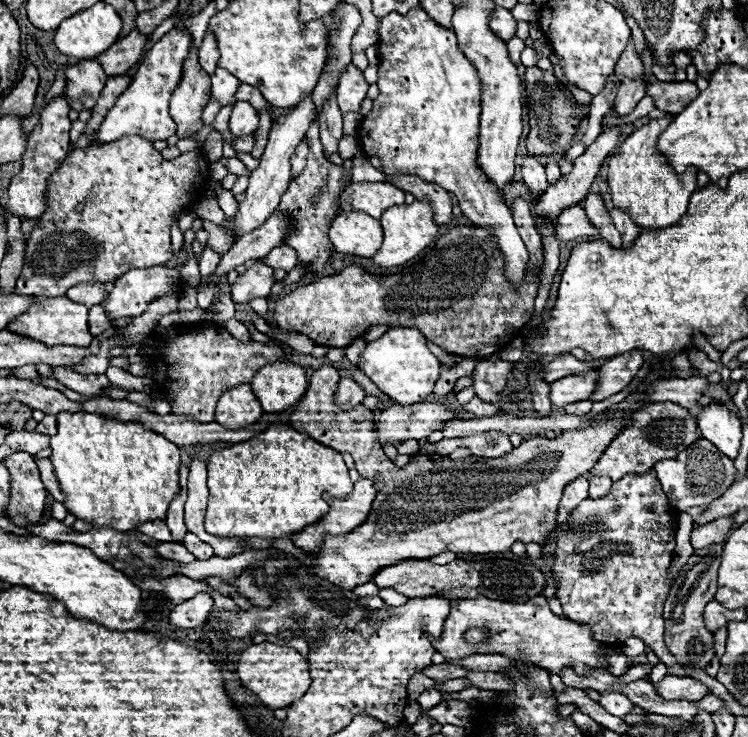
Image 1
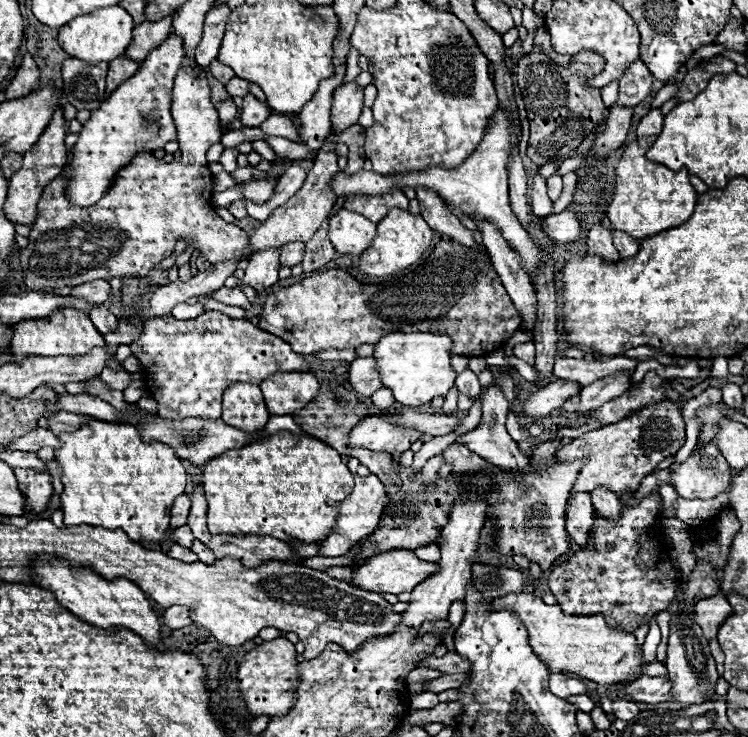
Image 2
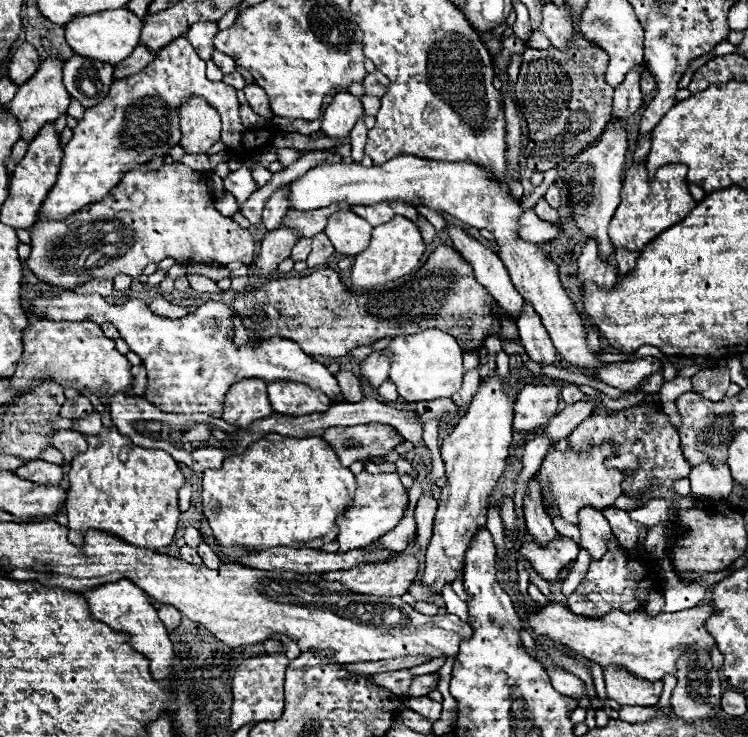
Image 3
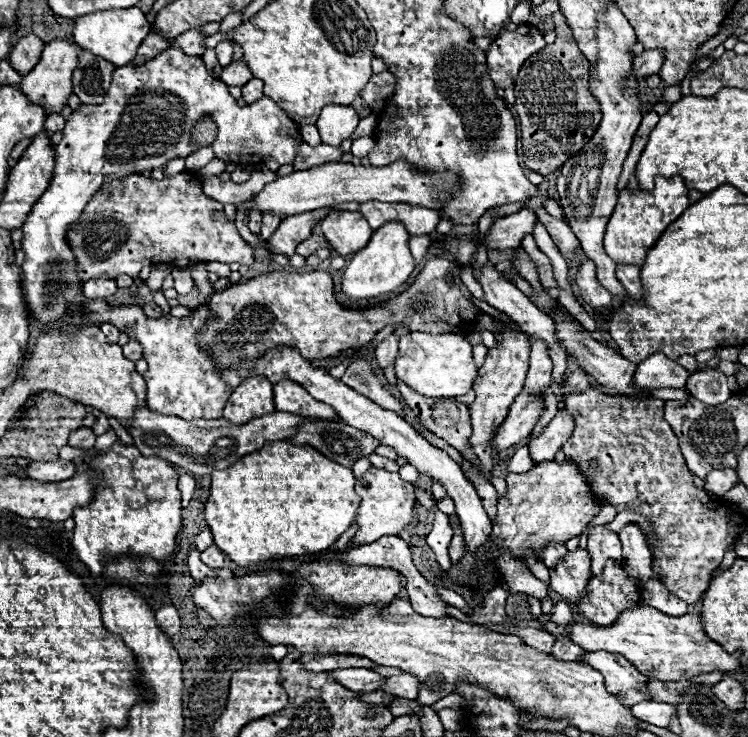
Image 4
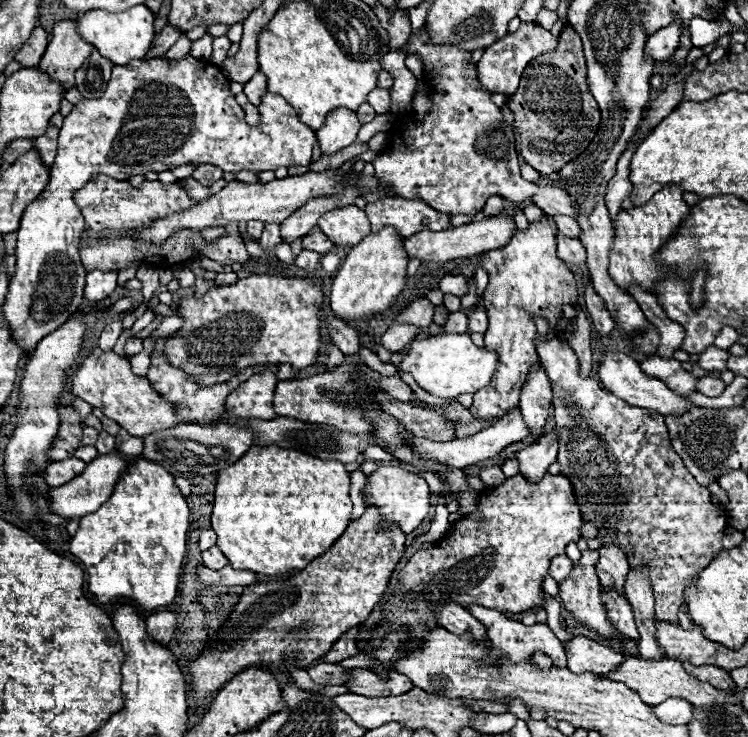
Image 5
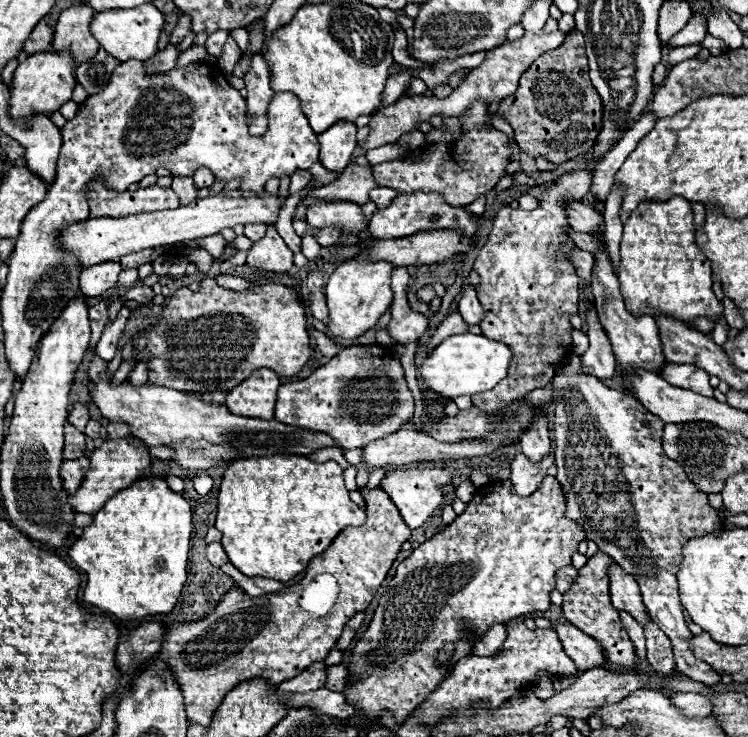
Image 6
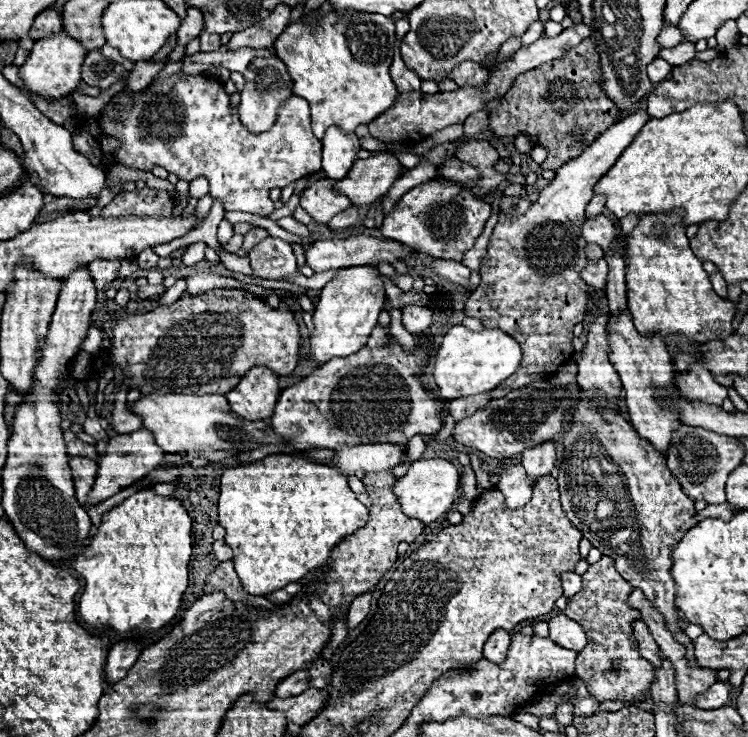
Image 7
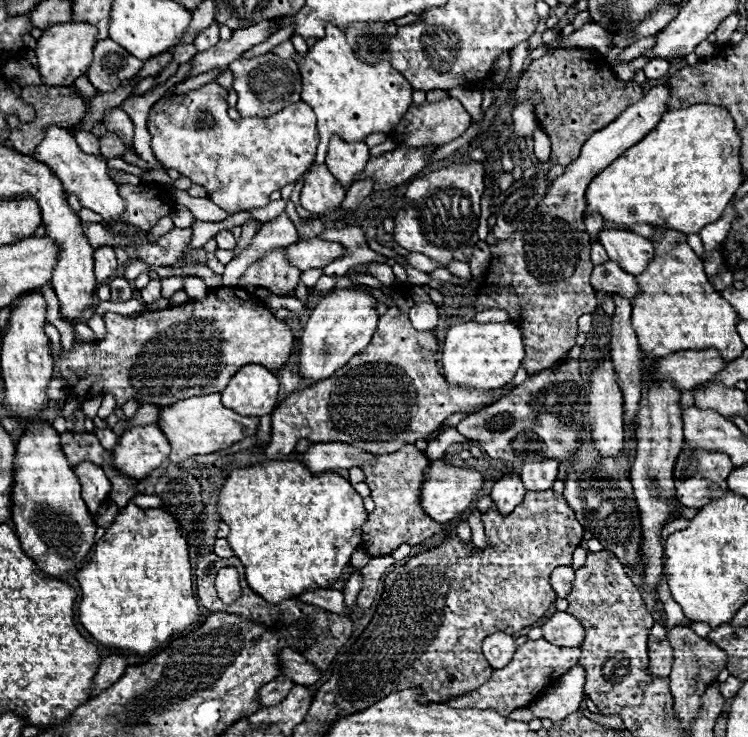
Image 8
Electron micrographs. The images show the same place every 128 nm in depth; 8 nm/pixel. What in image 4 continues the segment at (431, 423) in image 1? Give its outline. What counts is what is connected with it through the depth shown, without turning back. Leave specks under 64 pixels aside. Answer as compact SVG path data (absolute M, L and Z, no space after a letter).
M304 422L298 426L296 434L288 438L296 446L312 446L328 460L342 466L352 466L358 458L370 456L374 448L380 446L370 434L356 430L342 422Z

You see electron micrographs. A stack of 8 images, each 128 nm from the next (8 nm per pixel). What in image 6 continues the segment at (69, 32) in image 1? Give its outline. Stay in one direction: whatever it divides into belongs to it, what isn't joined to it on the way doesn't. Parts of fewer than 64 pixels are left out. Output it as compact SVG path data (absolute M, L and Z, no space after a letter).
M152 2L140 4L136 8L98 12L96 18L90 22L90 30L100 42L100 46L120 62L152 58L158 52L158 38L162 28L164 28L164 14Z

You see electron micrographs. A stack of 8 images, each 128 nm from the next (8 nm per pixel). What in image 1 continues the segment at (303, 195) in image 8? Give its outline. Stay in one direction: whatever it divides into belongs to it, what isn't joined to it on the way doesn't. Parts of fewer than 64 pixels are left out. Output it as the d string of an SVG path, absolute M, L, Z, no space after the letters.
M340 212L328 230L334 250L370 258L382 242L382 226L364 212Z

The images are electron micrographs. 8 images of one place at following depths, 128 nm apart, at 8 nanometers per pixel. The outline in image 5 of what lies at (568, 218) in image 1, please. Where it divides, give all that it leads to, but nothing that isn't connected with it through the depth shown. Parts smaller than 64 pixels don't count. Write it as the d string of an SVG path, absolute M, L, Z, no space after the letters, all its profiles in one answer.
M492 216L492 218L484 218L478 222L470 222L470 224L462 224L462 226L452 226L448 230L422 230L414 236L408 236L402 240L402 246L406 250L408 260L418 258L420 262L436 262L436 264L444 264L450 260L464 260L464 258L472 258L478 256L486 250L496 250L498 246L504 246L514 232L514 220L510 216Z

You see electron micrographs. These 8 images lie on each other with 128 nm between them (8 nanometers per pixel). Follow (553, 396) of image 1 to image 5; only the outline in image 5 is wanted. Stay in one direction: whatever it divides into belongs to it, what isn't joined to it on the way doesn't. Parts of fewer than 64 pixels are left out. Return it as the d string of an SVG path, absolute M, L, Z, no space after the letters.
M512 412L512 414L506 414L504 418L500 418L494 426L484 428L484 430L480 430L480 432L476 432L472 436L466 436L466 438L454 438L450 442L432 442L428 438L412 436L410 444L416 446L416 454L424 454L422 458L430 458L430 460L436 460L440 464L454 466L454 468L464 468L464 466L470 466L470 464L476 464L480 460L496 456L506 446L510 446L514 442L522 442L526 436L528 436L528 428L526 428L526 424L522 420L522 414Z

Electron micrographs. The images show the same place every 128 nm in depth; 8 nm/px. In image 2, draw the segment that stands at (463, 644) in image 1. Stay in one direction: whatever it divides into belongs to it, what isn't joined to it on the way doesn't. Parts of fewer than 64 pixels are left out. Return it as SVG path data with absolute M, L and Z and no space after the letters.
M506 594L492 602L492 610L512 610L520 616L528 630L532 650L550 666L552 672L572 672L584 680L598 684L622 684L632 676L640 678L644 670L642 648L634 632L626 632L620 626L610 628L602 614L572 616L564 614L558 604L544 604L534 594Z

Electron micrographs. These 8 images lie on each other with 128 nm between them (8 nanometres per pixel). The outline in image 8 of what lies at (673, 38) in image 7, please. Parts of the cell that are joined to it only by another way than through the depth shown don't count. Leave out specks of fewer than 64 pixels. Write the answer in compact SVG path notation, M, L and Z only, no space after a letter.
M654 36L642 38L640 42L634 42L632 46L624 48L624 52L620 52L620 54L618 54L618 60L620 60L620 62L630 62L630 60L634 60L634 58L642 56L642 52L644 52L644 50L648 50L648 46L652 46L652 44L654 44Z

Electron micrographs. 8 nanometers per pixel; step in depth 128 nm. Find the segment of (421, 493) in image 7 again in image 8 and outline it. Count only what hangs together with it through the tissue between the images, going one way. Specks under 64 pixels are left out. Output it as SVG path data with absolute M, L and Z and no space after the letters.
M434 460L430 468L426 470L426 482L422 486L422 508L426 514L430 514L436 522L452 522L460 520L460 516L470 510L472 502L476 502L478 494L484 488L484 478L478 470L474 468L460 468L452 464L444 464L442 460Z

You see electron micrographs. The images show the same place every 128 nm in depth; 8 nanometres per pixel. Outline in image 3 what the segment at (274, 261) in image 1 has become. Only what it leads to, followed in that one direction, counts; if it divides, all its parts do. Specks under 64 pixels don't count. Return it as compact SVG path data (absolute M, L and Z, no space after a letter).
M300 238L298 242L296 242L296 246L292 248L292 254L290 254L290 258L294 260L294 262L298 262L298 260L306 260L308 258L308 254L310 254L310 244L312 244L312 240L310 238Z

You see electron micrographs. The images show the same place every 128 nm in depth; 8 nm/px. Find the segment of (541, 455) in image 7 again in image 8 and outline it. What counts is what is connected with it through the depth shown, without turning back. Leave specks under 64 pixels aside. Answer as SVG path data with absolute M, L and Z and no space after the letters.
M546 460L546 462L526 462L522 466L520 478L524 482L524 488L528 492L544 492L550 490L558 474L558 462Z

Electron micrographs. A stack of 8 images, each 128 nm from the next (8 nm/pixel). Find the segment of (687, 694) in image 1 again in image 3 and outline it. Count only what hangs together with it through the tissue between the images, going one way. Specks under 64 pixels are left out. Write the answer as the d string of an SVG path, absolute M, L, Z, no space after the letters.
M618 666L604 668L604 680L608 698L622 706L656 706L662 692L662 682L632 678L628 670L620 670Z

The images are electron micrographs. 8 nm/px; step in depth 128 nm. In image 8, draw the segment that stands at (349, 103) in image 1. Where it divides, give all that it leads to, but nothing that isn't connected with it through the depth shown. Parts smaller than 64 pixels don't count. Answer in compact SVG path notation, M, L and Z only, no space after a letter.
M338 136L330 138L328 154L326 154L326 166L334 174L334 178L340 180L344 188L348 188L358 174L364 172L364 166L368 164L368 146L364 142L348 144L340 140Z

